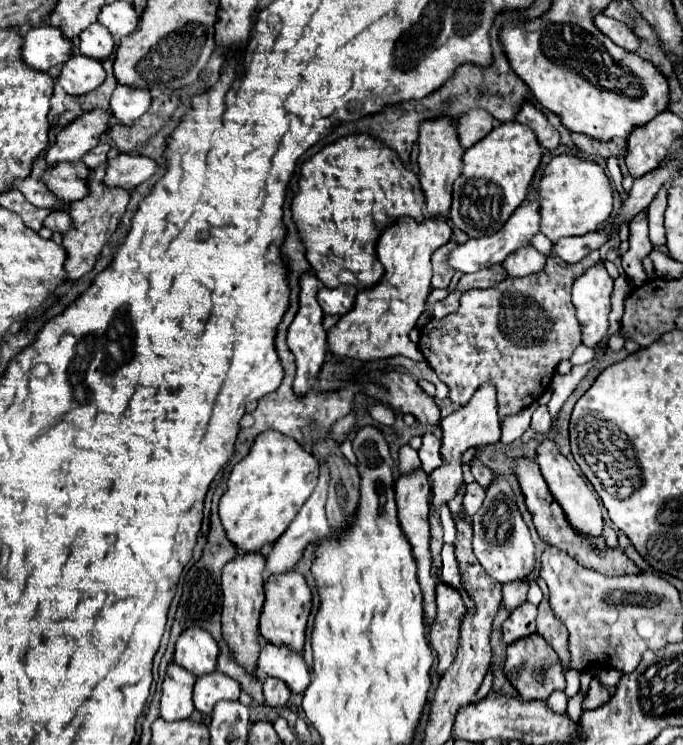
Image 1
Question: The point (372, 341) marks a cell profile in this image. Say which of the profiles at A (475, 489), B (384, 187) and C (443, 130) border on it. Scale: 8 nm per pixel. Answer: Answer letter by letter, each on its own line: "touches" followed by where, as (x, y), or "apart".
A: apart
B: touches (377, 244)
C: touches (436, 218)

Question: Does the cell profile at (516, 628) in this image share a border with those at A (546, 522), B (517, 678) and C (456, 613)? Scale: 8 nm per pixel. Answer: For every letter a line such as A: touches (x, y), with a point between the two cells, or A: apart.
A: apart
B: touches (521, 638)
C: apart

